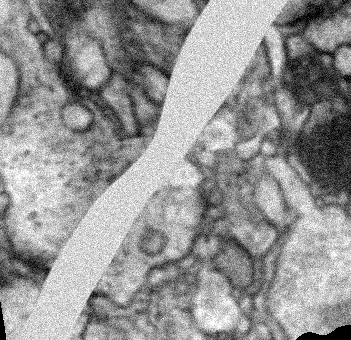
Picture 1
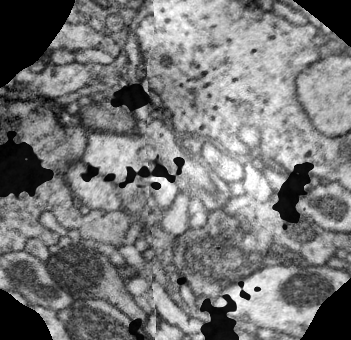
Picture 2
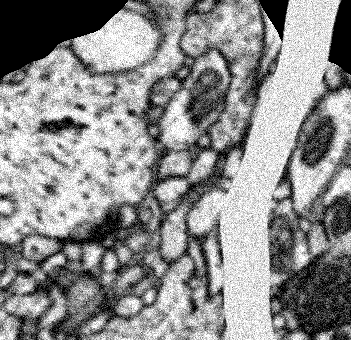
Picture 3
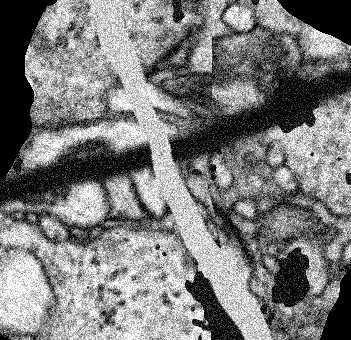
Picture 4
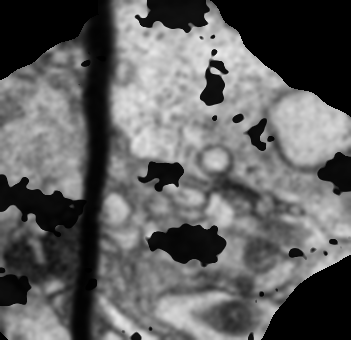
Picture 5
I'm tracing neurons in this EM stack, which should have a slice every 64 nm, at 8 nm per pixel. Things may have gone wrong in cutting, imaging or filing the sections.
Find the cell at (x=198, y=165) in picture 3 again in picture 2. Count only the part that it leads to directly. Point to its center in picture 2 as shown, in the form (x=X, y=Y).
(x=198, y=214)

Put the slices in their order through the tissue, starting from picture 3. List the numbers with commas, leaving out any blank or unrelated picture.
3, 4, 1, 5, 2

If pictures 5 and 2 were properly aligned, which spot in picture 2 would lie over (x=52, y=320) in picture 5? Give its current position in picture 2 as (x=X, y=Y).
(x=62, y=337)

